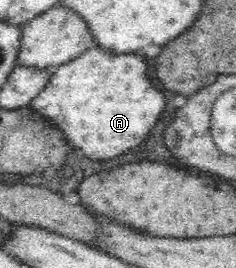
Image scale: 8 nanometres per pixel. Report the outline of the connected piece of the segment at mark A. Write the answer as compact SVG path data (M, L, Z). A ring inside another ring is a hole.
M94 46L74 60L59 65L46 88L30 102L34 111L60 128L68 142L74 142L74 146L82 148L84 154L92 160L110 160L140 146L150 136L152 128L158 124L162 112L166 110L166 96L154 88L148 78L148 62L144 60L146 56L128 54L114 56L110 51Z

